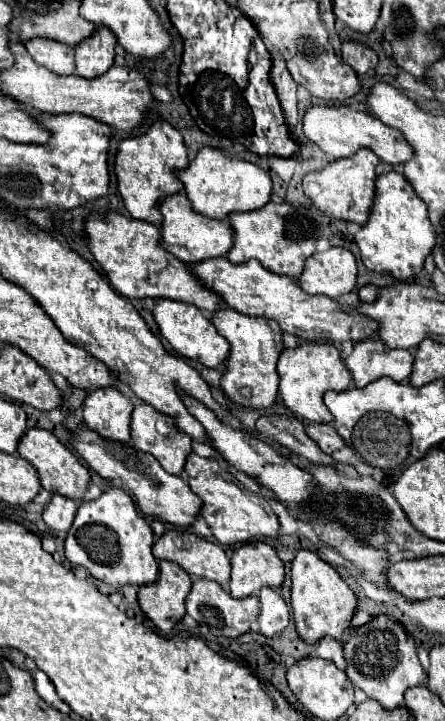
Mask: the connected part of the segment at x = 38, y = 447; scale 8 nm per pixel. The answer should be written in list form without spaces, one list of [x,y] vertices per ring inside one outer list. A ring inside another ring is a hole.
[[[28,429],[18,443],[18,455],[24,457],[38,473],[40,483],[46,491],[64,495],[74,501],[82,501],[90,483],[90,471],[80,463],[80,459],[66,449],[50,431],[44,429]]]

